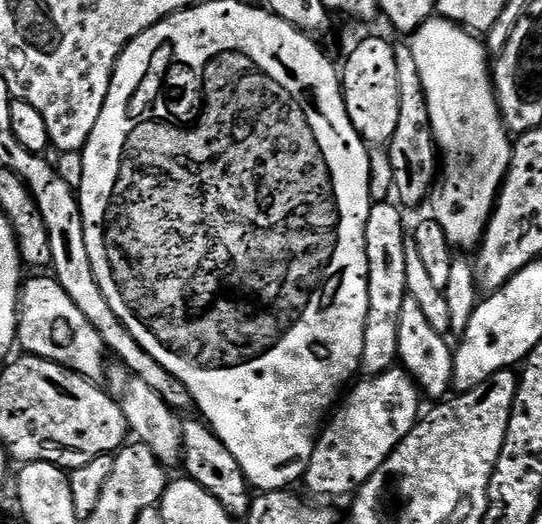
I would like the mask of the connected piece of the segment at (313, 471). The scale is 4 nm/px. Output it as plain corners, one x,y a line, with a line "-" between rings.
396,366
363,379
367,380
361,381
362,379
360,379
346,393
347,401
345,401
345,396
342,403
334,409
329,423
320,431
319,439
315,441
313,458
302,479
302,483
307,484
308,490
315,495
312,497
347,495
350,497
370,476
377,474
377,470
385,462
385,458
389,458
389,454
393,454
397,450
399,443
409,434
409,430
413,430
413,426
420,418
421,393
418,385
415,384
415,379
404,368

